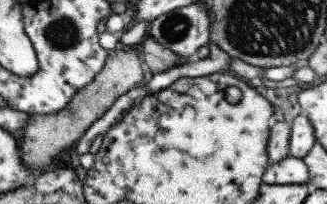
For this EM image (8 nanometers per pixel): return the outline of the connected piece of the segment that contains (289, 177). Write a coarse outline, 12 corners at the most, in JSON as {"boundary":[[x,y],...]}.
{"boundary":[[288,156],[270,163],[262,176],[269,185],[303,185],[308,170]]}

